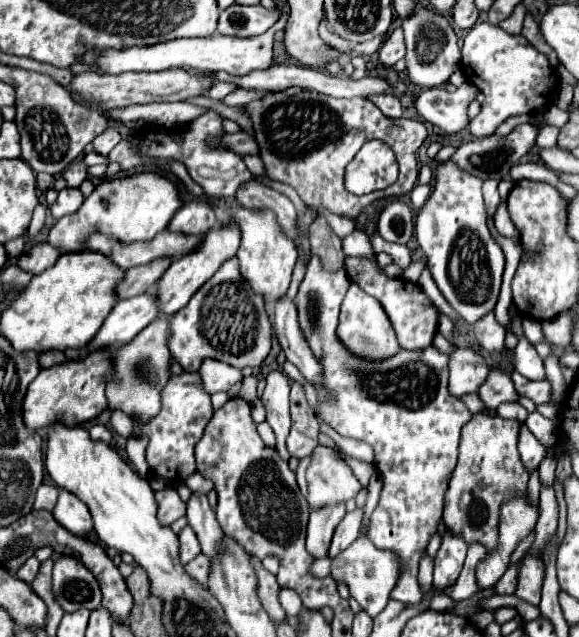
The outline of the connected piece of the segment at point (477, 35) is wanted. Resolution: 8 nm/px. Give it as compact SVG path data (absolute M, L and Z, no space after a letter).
M478 22L474 28L468 30L462 46L462 70L466 78L486 96L484 106L476 118L470 120L468 132L474 138L484 138L488 134L494 134L496 126L504 122L508 116L518 116L518 114L530 114L540 110L542 106L554 102L556 98L556 88L558 88L558 76L550 68L550 62L544 54L540 54L524 36L510 36L502 28L492 26L488 22Z

